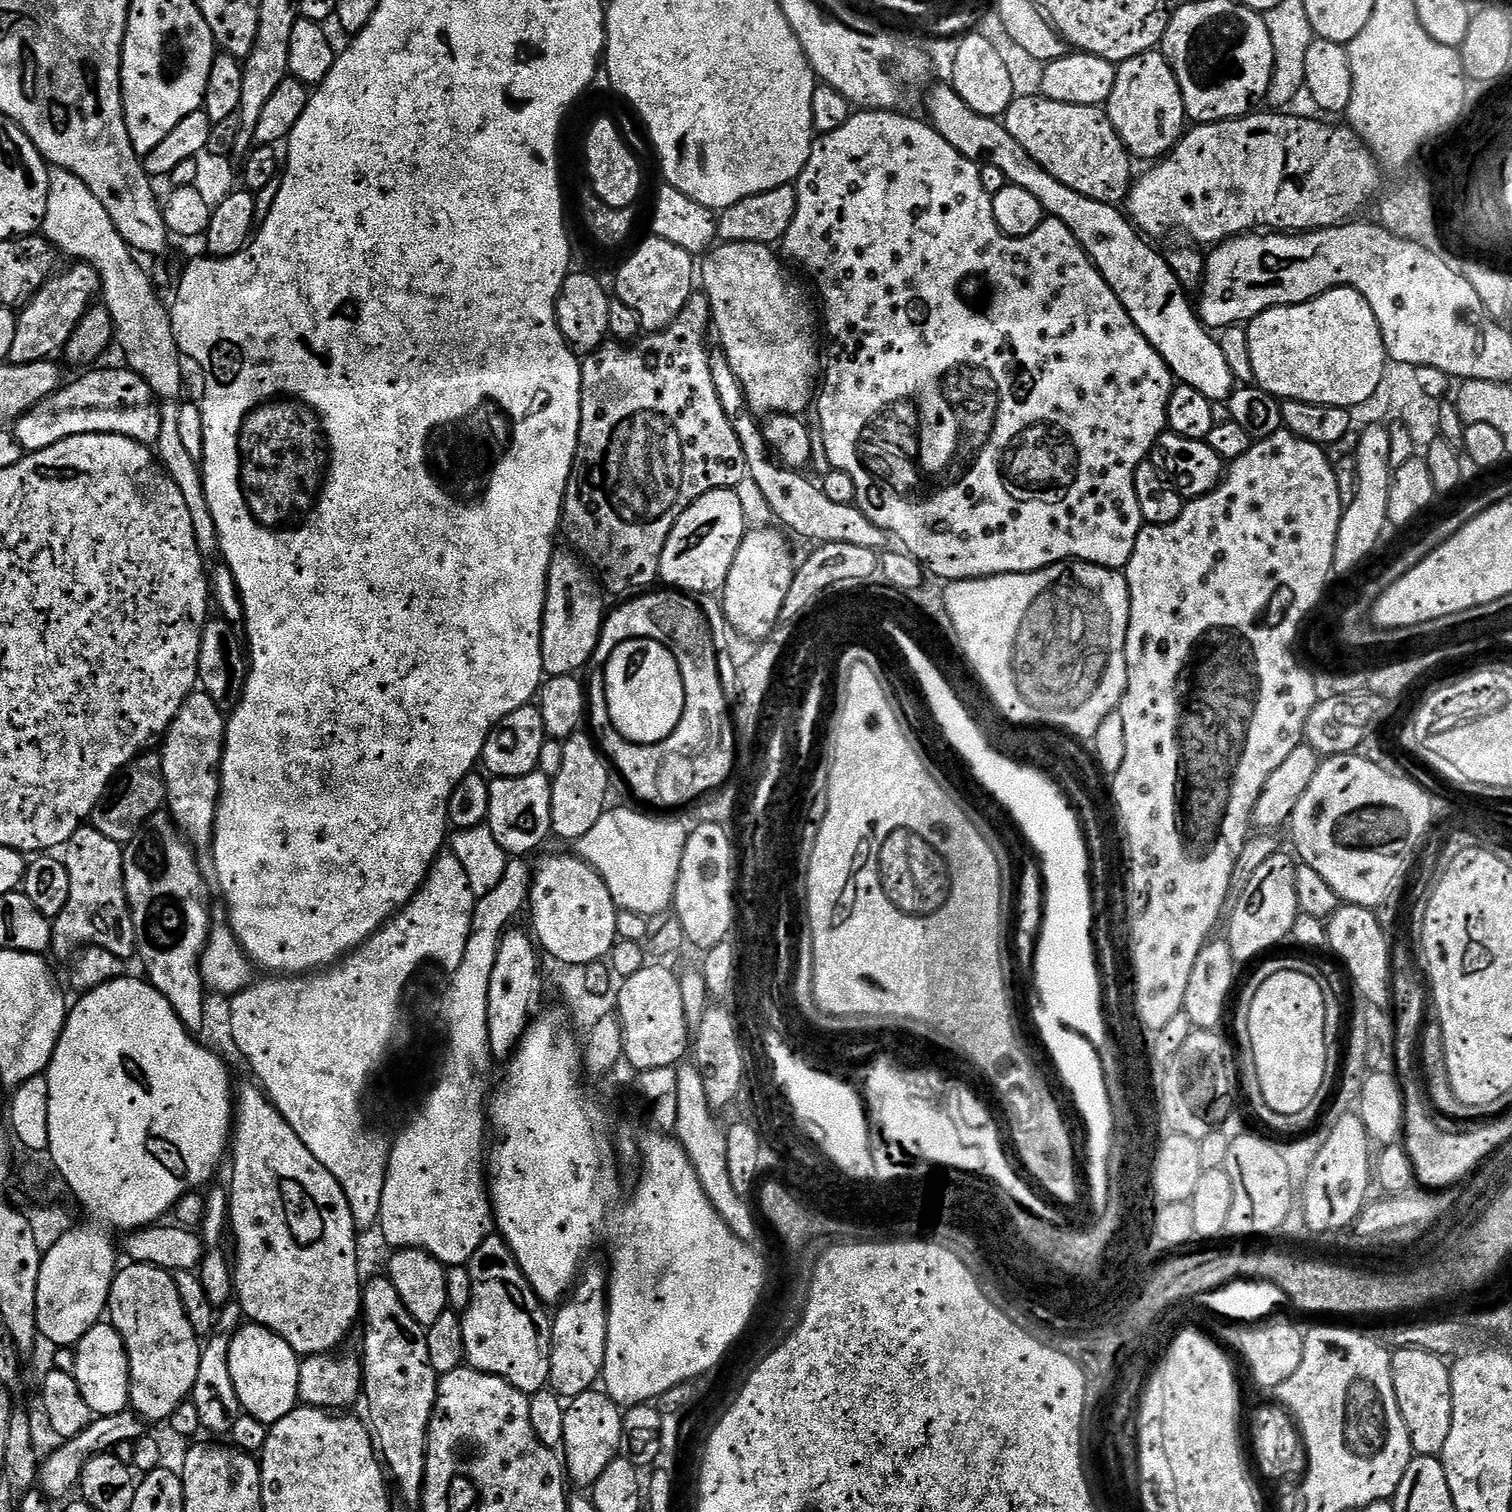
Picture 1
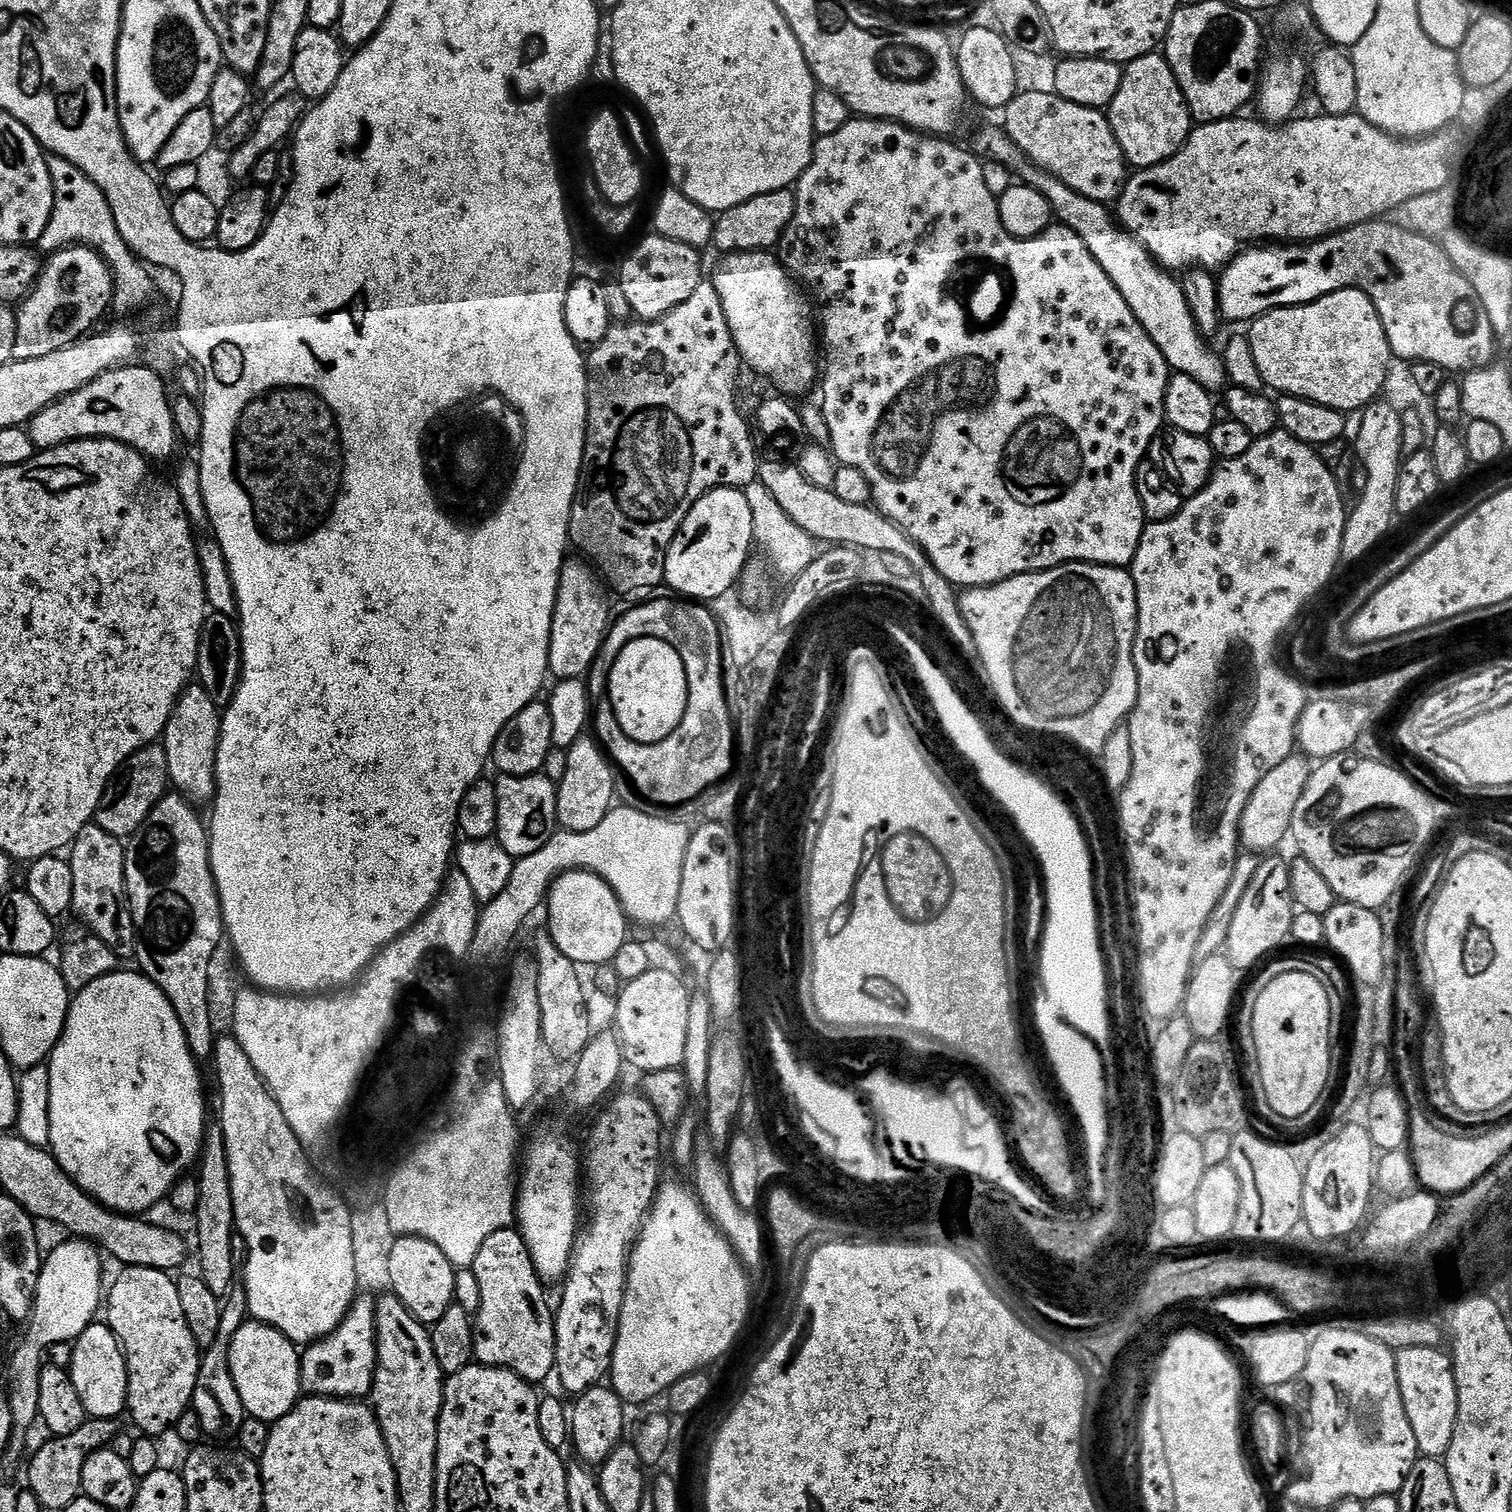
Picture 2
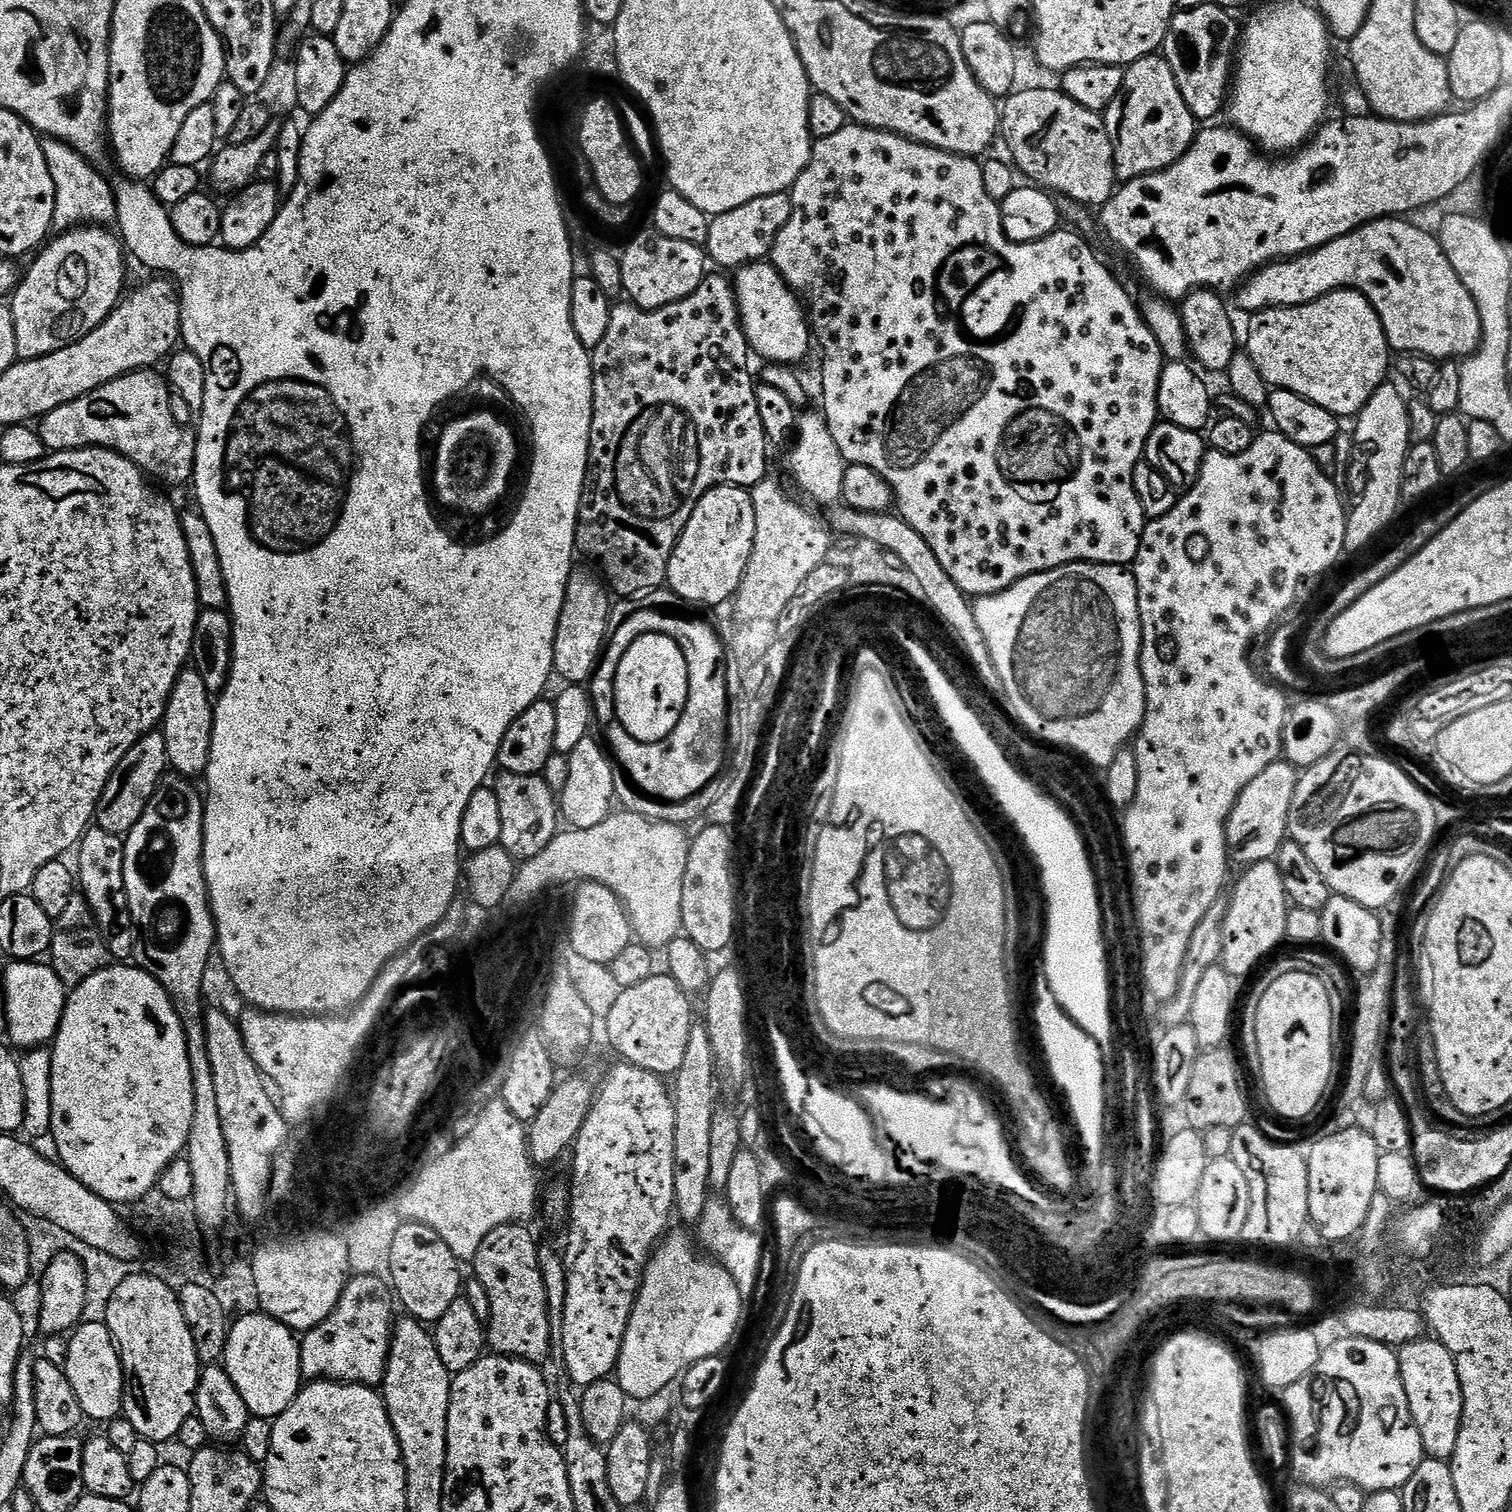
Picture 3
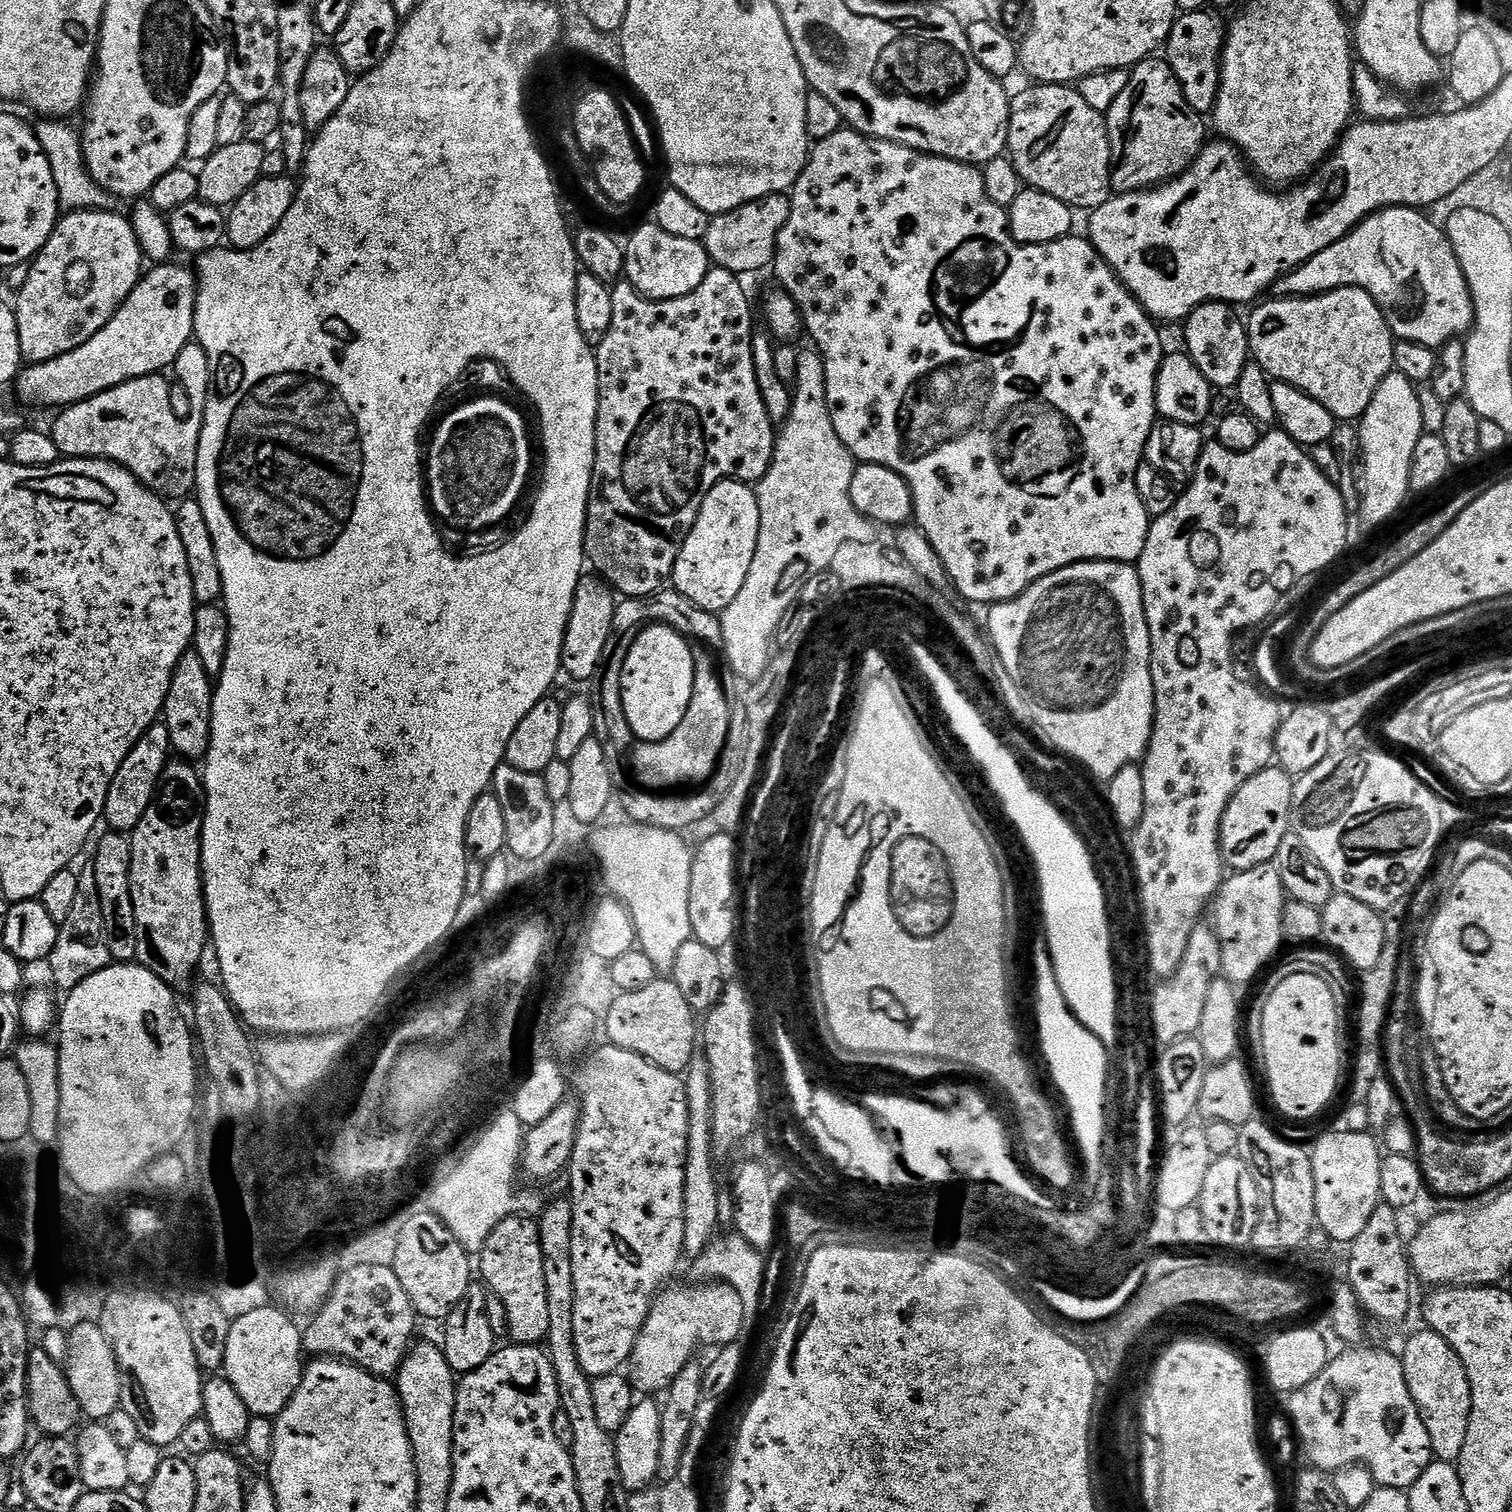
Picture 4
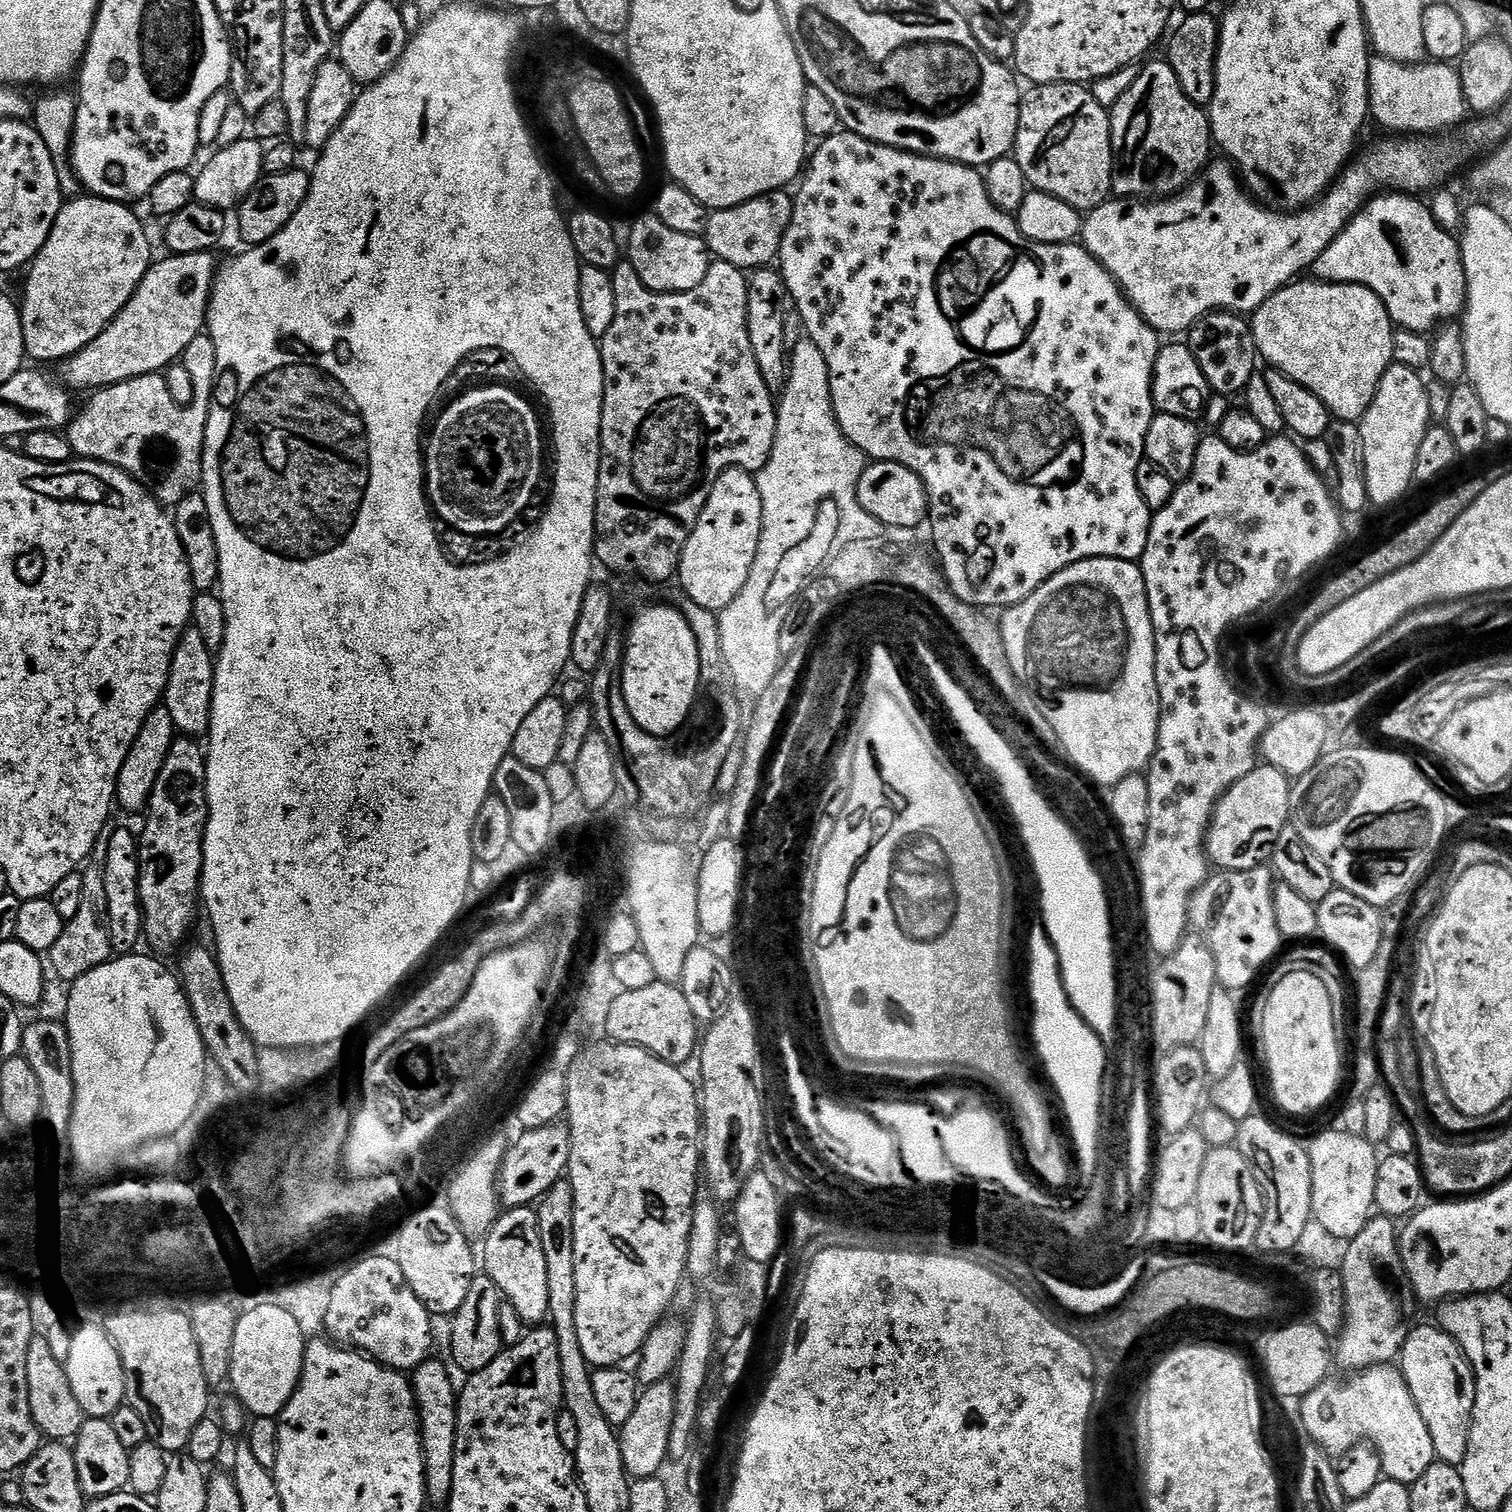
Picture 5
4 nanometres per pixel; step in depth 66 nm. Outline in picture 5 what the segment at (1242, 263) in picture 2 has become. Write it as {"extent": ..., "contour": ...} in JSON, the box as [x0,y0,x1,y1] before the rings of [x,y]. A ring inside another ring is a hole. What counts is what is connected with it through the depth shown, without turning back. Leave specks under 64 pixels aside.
{"extent":[1314,194,1468,334],"contour":[[[1377,194],[1353,216],[1348,225],[1338,234],[1338,238],[1334,238],[1334,242],[1330,246],[1326,246],[1326,250],[1314,265],[1314,272],[1319,279],[1329,284],[1361,284],[1366,286],[1374,294],[1378,294],[1378,298],[1386,306],[1388,317],[1391,318],[1396,328],[1405,328],[1406,330],[1414,330],[1425,334],[1431,333],[1441,322],[1452,322],[1463,313],[1464,304],[1468,301],[1468,287],[1466,286],[1466,274],[1462,266],[1462,258],[1460,257],[1460,246],[1455,235],[1449,234],[1441,228],[1438,221],[1432,216],[1431,207],[1427,203],[1424,204],[1423,199],[1417,198],[1412,194]]]}

